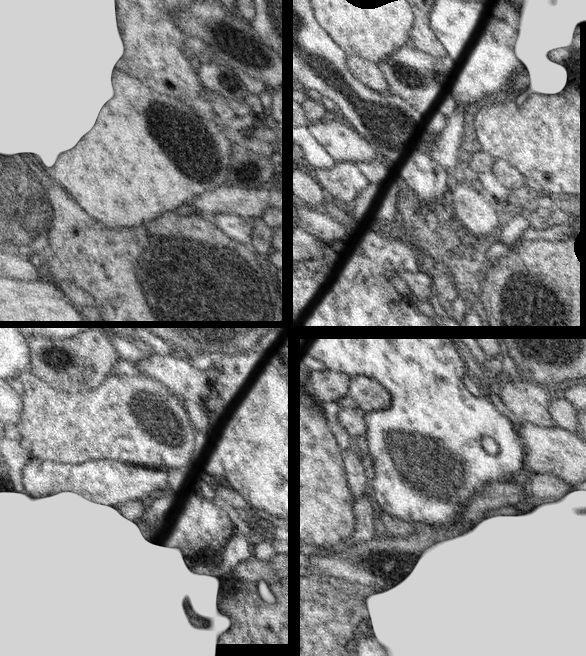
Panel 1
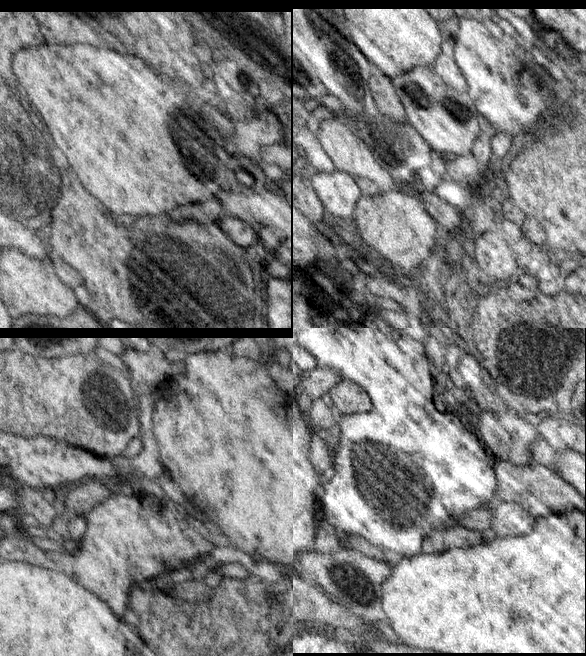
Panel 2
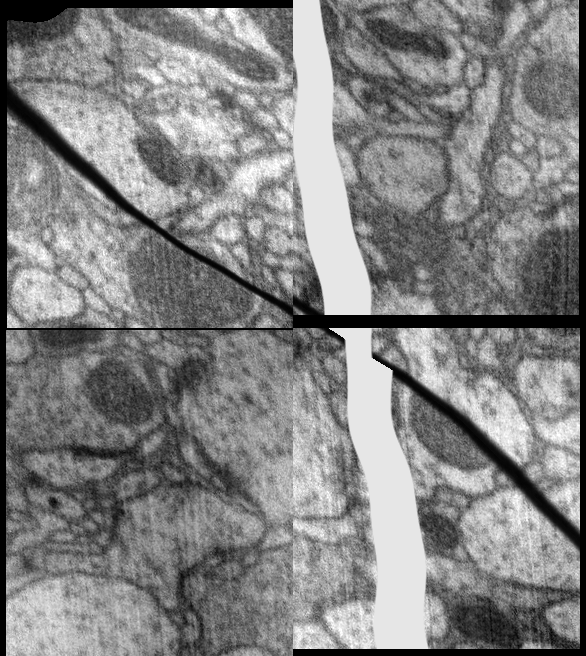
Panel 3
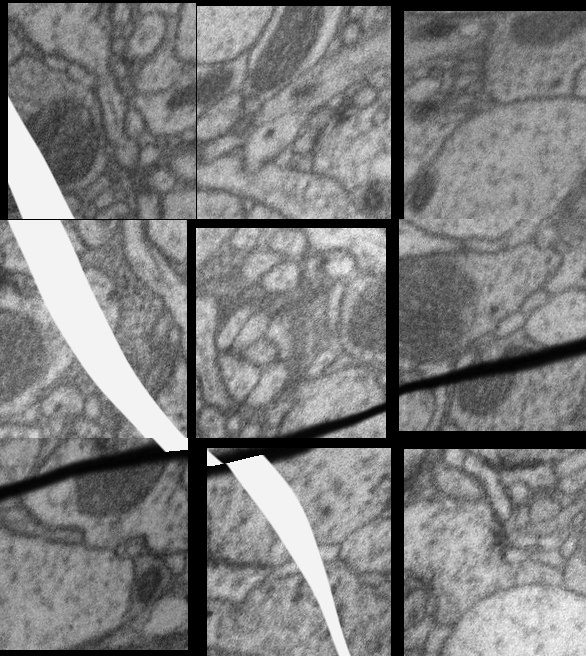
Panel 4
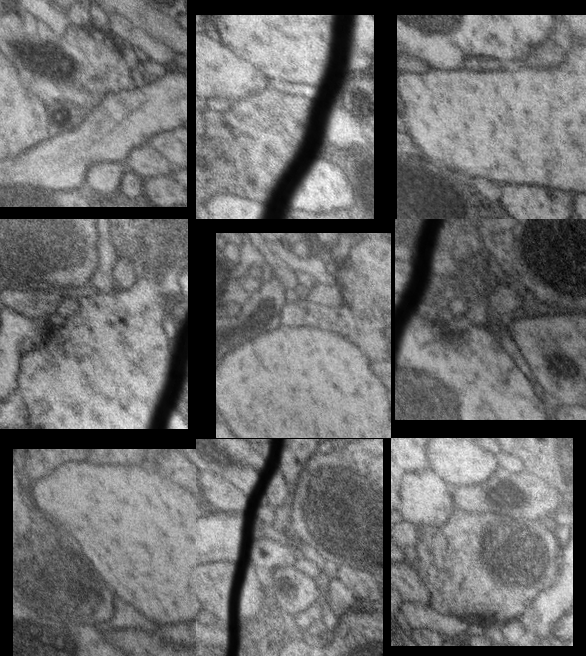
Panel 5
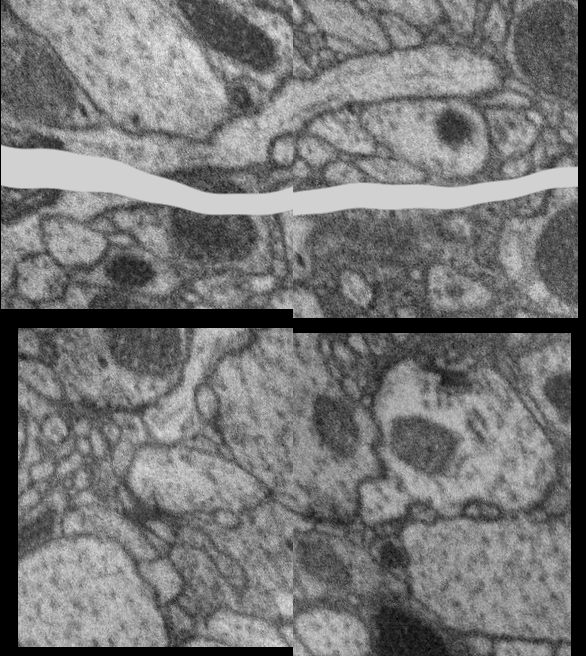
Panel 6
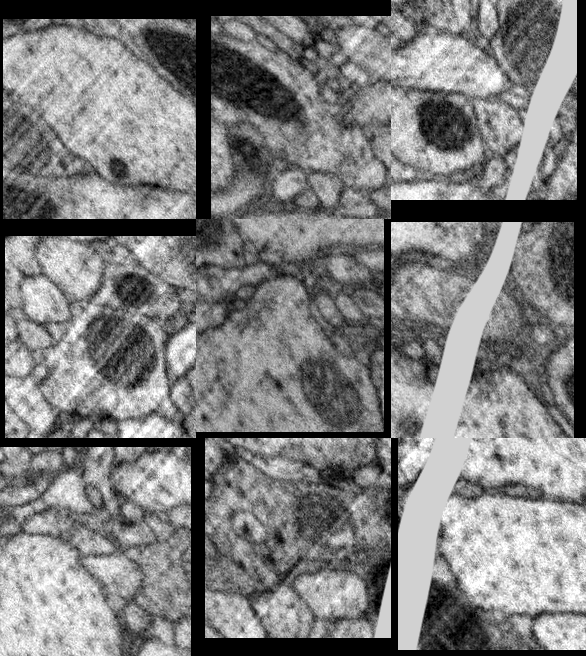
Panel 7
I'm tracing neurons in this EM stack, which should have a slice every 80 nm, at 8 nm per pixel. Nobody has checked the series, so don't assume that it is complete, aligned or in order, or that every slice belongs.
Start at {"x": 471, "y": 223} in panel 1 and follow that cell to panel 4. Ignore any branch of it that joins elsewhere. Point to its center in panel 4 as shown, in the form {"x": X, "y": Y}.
{"x": 97, "y": 226}

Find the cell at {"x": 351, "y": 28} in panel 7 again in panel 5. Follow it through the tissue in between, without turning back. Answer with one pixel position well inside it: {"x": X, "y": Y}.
{"x": 158, "y": 24}

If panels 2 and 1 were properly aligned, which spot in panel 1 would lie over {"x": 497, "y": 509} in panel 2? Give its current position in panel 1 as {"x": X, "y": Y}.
{"x": 542, "y": 478}

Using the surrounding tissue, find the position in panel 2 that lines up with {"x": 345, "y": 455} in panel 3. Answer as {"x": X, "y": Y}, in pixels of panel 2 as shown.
{"x": 318, "y": 489}

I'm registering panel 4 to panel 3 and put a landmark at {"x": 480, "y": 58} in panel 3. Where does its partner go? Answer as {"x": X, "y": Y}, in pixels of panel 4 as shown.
{"x": 125, "y": 115}

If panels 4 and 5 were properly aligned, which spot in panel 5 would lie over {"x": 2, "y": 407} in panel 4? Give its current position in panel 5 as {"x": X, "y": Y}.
{"x": 559, "y": 303}

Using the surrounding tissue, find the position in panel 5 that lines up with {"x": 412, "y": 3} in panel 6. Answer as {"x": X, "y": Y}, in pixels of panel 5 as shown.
{"x": 235, "y": 462}

